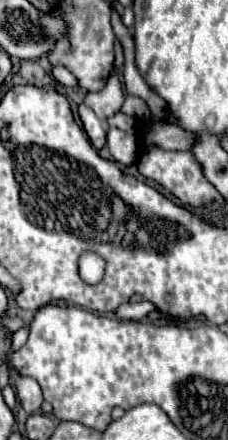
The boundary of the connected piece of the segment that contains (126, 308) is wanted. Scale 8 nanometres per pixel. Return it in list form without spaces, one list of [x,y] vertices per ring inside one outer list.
[[[143,300],[143,302],[137,302],[137,304],[121,304],[121,306],[115,310],[115,314],[117,314],[119,318],[125,318],[125,320],[141,320],[141,318],[145,318],[151,310],[155,310],[155,306],[153,306],[151,302],[147,302],[147,300]]]

